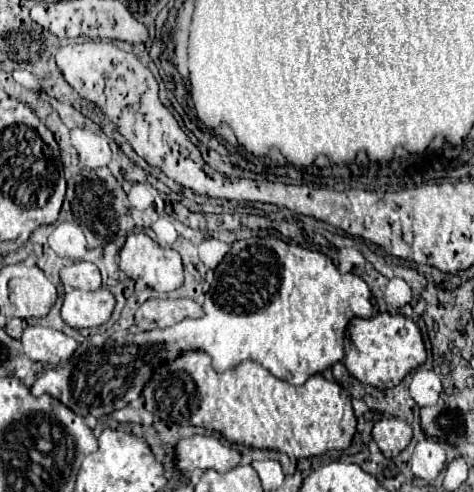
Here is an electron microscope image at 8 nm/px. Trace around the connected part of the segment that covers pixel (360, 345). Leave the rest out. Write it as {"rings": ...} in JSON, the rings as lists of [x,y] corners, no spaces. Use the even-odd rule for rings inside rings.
{"rings":[[[379,313],[369,319],[355,317],[349,321],[349,339],[353,345],[345,353],[345,367],[361,383],[369,383],[377,389],[395,387],[409,371],[423,365],[427,357],[419,327],[403,315]]]}

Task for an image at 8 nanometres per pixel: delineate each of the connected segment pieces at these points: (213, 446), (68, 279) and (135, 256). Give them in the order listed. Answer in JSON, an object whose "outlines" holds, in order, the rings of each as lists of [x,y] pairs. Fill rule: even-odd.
{"outlines":[[[[195,435],[191,439],[183,439],[177,443],[179,471],[195,471],[195,469],[215,469],[219,473],[225,473],[241,463],[239,451],[235,451],[231,445],[221,443],[217,437],[207,435]]],[[[79,261],[61,269],[61,283],[71,285],[81,291],[93,291],[101,287],[101,275],[99,275],[97,265]]],[[[145,233],[129,235],[119,257],[121,257],[119,267],[127,277],[143,279],[155,291],[173,291],[173,289],[181,287],[181,283],[183,283],[183,263],[181,263],[179,253],[171,247],[161,247]]]]}

